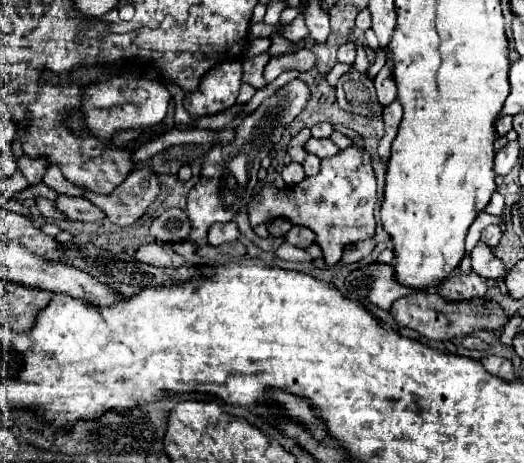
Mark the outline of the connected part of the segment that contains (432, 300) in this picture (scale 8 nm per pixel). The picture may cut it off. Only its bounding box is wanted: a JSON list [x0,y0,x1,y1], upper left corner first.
[390,292,508,340]

